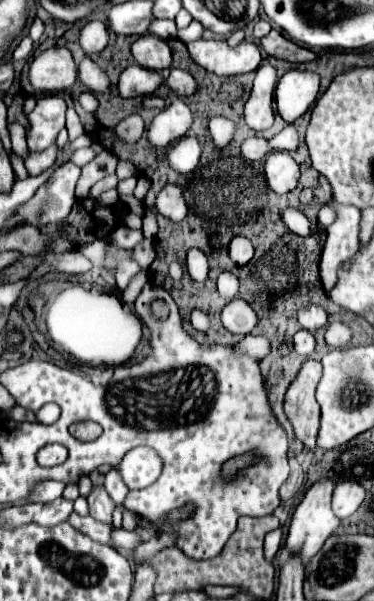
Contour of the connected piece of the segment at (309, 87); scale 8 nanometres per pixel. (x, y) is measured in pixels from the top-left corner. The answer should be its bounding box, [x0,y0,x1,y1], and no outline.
[276,71,320,123]

